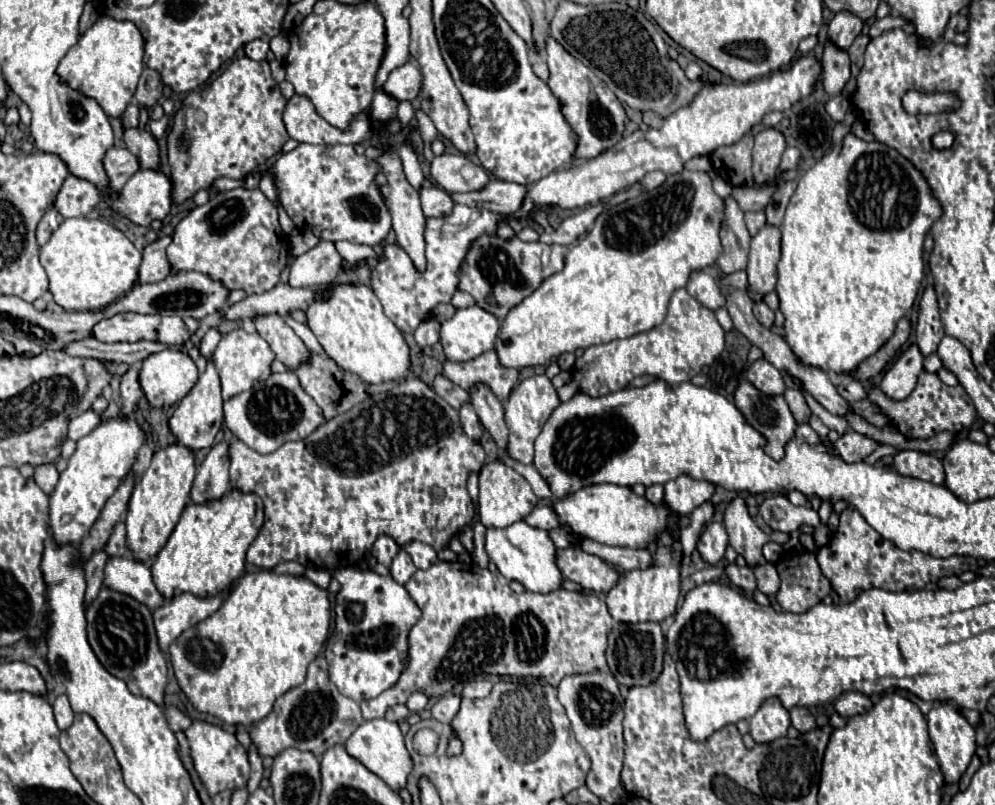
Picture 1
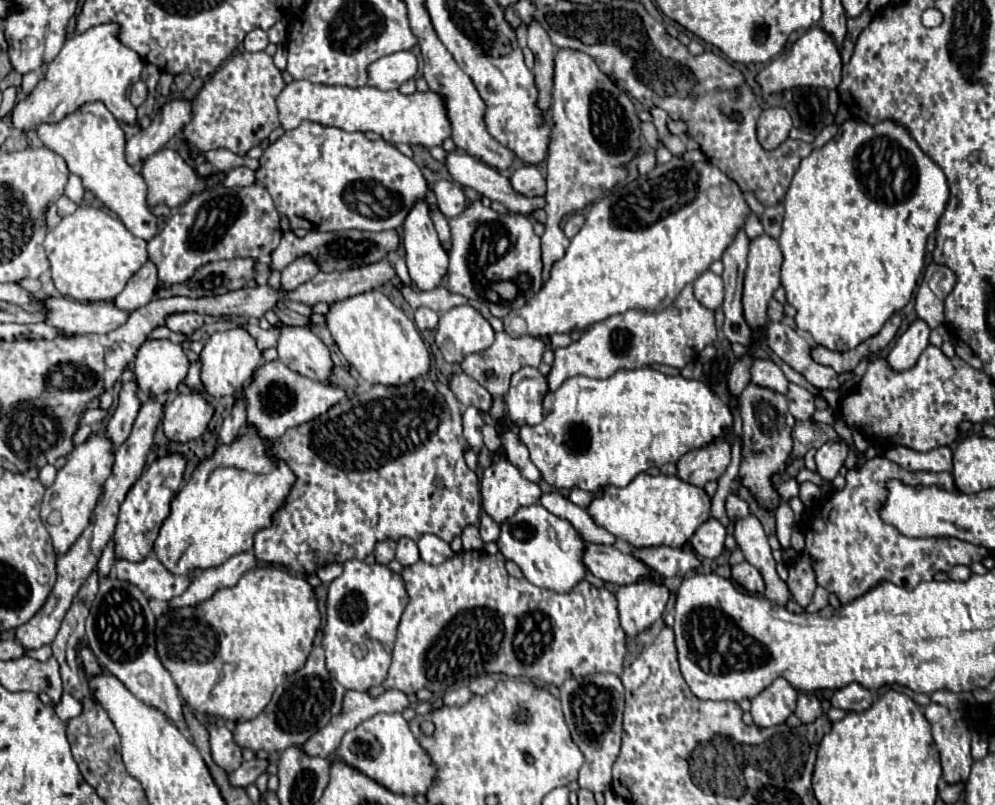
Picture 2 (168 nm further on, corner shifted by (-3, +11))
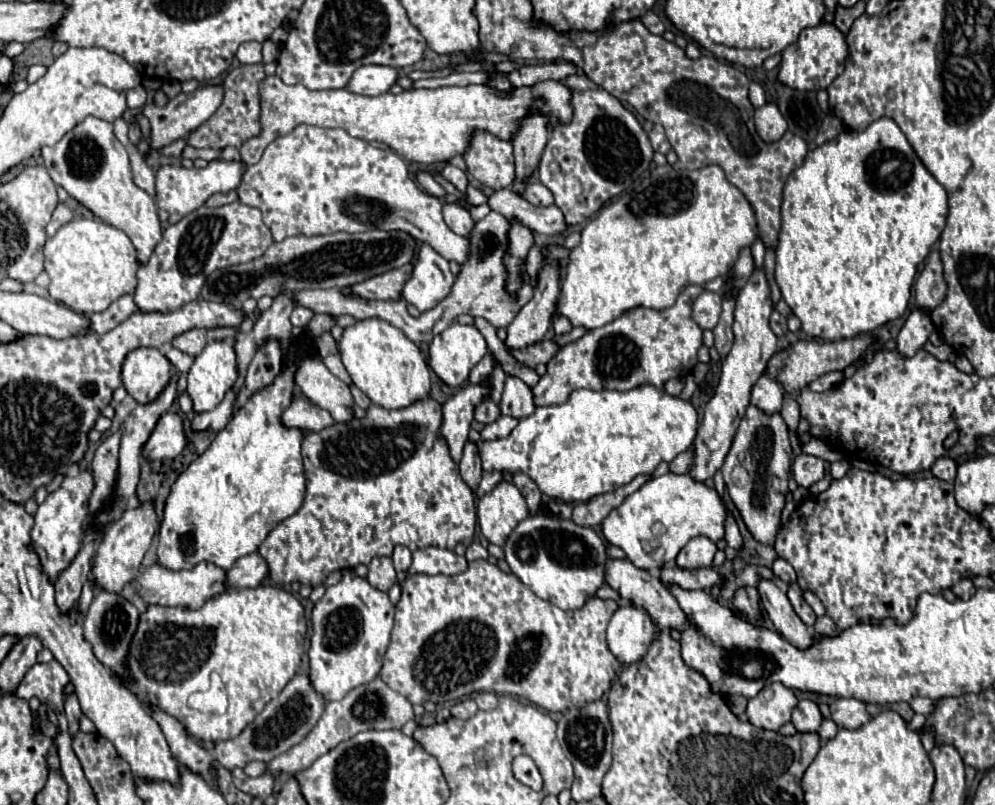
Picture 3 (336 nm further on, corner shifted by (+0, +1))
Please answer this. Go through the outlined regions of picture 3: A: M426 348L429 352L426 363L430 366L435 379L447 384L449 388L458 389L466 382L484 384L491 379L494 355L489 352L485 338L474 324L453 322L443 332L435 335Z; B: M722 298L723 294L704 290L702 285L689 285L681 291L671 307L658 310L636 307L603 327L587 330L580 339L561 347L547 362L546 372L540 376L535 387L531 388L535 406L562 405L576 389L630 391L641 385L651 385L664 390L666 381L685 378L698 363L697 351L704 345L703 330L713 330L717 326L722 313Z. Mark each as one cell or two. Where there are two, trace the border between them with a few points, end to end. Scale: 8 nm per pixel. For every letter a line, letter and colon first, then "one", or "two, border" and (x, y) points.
A: two, border (488, 352), (470, 369), (467, 376), (468, 381)
B: two, border (703, 289), (691, 305), (692, 320), (702, 330)

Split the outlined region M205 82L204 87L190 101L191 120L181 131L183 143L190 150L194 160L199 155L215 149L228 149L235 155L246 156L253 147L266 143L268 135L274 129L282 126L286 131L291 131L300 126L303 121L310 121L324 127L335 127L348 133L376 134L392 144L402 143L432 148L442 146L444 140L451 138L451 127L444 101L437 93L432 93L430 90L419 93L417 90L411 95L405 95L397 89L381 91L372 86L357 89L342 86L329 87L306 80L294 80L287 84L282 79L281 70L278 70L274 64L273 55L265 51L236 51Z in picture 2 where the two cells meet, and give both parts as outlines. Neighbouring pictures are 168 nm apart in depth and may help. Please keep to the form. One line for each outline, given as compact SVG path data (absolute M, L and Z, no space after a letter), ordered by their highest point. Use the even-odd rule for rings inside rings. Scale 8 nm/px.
M236 51L219 69L206 79L204 87L196 93L191 102L191 120L184 125L181 136L190 150L192 159L215 149L228 149L235 155L246 156L253 147L267 141L270 133L281 126L276 98L286 87L281 70L274 64L273 55L265 51Z
M294 80L286 84L284 90L278 95L276 106L281 126L286 131L296 129L303 121L310 121L324 127L342 129L342 131L348 133L376 134L385 141L392 142L392 144L422 145L427 148L442 146L444 140L451 138L451 127L450 122L448 122L444 101L441 95L432 93L430 90L426 93L419 93L417 90L411 95L405 95L397 89L381 91L372 86L357 89L342 86L329 87L328 85L314 84L311 81Z

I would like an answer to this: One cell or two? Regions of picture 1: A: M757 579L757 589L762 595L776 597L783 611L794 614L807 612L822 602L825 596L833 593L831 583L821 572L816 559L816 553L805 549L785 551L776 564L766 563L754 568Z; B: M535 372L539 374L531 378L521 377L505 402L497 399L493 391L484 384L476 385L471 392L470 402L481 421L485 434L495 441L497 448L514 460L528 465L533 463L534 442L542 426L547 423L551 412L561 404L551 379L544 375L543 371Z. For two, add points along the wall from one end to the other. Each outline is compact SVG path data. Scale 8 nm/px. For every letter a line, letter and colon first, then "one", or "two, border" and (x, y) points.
A: two, border (775, 564), (779, 576), (779, 588), (775, 594), (776, 596)
B: two, border (504, 402), (503, 416), (507, 429), (506, 452)

